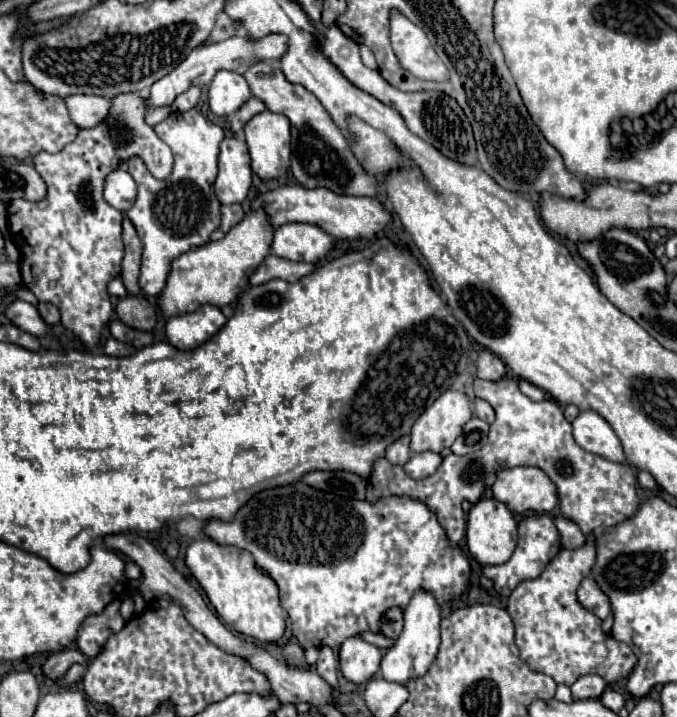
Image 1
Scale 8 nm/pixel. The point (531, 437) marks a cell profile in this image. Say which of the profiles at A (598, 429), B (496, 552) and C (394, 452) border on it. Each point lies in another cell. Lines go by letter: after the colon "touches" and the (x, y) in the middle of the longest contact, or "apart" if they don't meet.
A: touches (590, 451)
B: touches (466, 528)
C: touches (392, 463)

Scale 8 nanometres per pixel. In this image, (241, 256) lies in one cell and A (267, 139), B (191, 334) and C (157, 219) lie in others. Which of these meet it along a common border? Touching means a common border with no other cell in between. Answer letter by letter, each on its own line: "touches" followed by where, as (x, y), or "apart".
A: apart
B: touches (195, 309)
C: touches (173, 259)

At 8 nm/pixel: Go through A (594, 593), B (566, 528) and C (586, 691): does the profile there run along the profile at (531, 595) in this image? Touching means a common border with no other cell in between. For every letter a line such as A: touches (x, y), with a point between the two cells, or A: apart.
A: touches (582, 604)
B: touches (571, 548)
C: touches (594, 673)

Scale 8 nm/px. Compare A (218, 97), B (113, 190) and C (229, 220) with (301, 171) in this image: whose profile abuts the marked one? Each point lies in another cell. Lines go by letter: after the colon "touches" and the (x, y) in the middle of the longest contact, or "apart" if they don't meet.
A: touches (247, 83)
B: apart
C: apart

